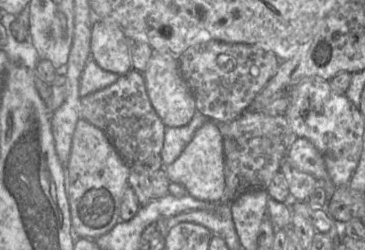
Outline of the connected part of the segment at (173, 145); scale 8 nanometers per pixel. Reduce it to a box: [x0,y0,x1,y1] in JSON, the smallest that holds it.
[160,111,209,167]

